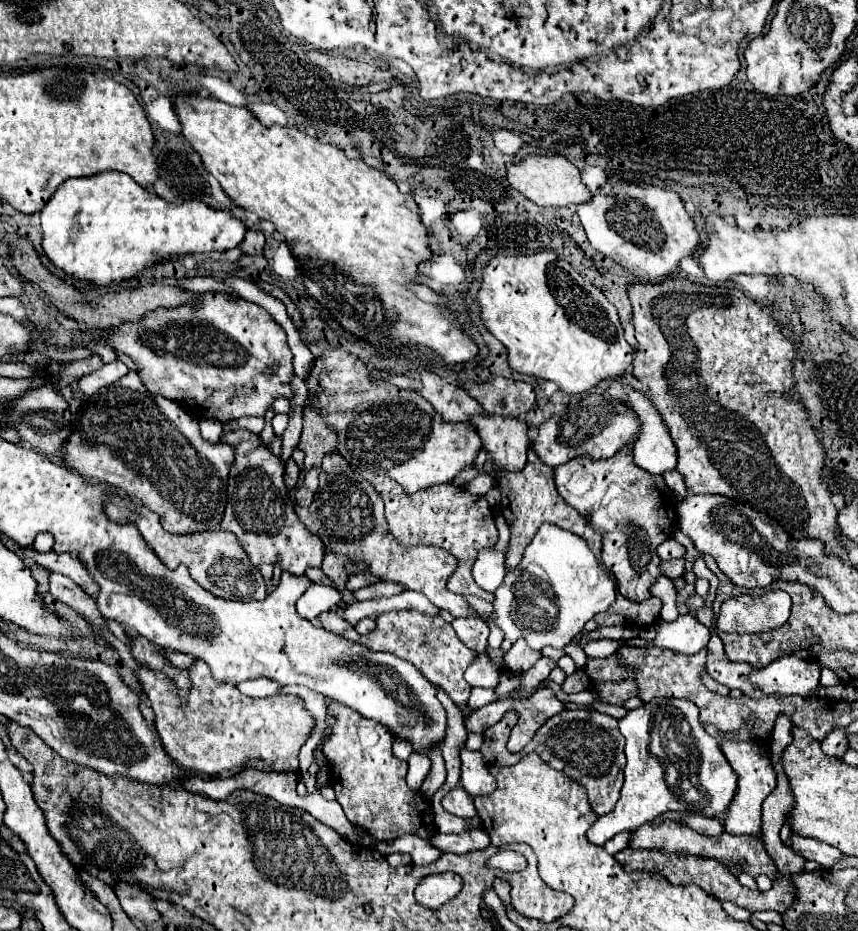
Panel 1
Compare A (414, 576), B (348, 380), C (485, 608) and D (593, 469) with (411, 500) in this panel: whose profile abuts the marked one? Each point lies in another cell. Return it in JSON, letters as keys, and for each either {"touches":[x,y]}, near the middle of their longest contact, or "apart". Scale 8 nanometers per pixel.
{"A":{"touches":[404,543]},"B":{"touches":[399,483]},"C":{"touches":[479,598]},"D":"apart"}

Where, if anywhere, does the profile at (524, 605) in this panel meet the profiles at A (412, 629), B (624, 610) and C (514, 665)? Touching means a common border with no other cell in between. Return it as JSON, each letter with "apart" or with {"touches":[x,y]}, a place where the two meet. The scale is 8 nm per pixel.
{"A":"apart","B":{"touches":[607,608]},"C":{"touches":[526,644]}}

